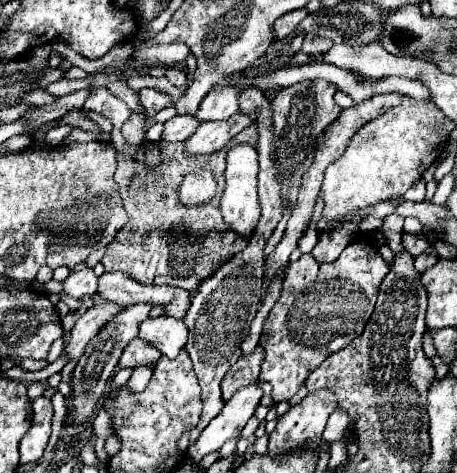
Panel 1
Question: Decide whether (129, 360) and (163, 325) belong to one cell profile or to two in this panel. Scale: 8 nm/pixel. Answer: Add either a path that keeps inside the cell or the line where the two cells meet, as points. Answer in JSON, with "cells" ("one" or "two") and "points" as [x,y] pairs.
{"cells":"two","points":[[139,337],[142,340],[146,340],[146,342],[150,342],[163,355]]}

